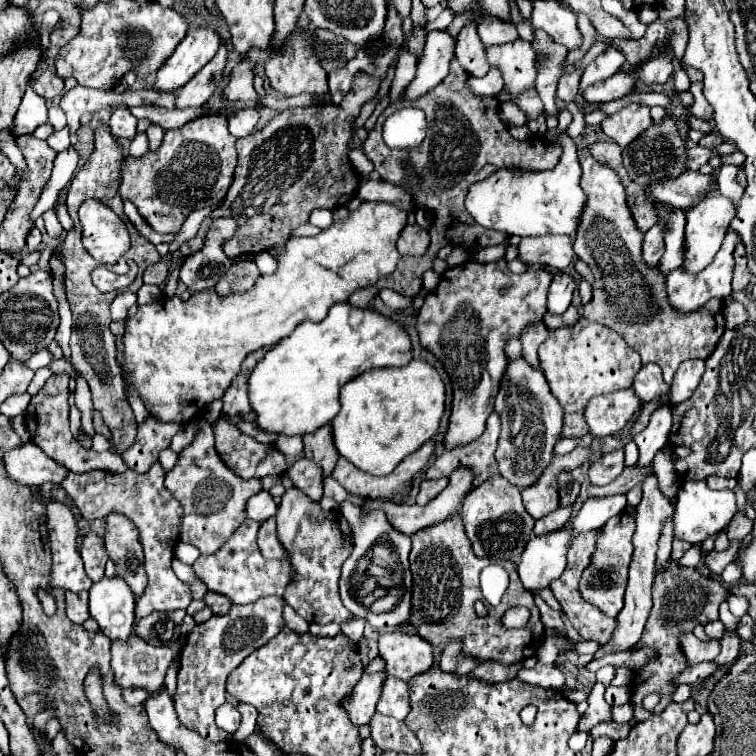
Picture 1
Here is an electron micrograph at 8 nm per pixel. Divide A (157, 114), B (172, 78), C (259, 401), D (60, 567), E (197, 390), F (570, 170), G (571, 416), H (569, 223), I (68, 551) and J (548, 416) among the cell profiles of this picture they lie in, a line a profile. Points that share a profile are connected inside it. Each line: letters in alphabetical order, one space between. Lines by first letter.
A
B
C
D I
E
F H
G
J

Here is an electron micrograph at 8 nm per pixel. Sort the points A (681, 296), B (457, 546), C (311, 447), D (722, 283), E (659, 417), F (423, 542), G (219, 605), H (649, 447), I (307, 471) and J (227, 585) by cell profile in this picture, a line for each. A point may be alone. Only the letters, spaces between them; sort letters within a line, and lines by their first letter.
A D
B F
C
E H
G
I
J

